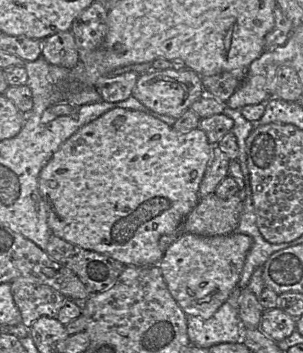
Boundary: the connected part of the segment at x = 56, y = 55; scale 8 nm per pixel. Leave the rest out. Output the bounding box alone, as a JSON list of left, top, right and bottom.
[41,32,79,69]

